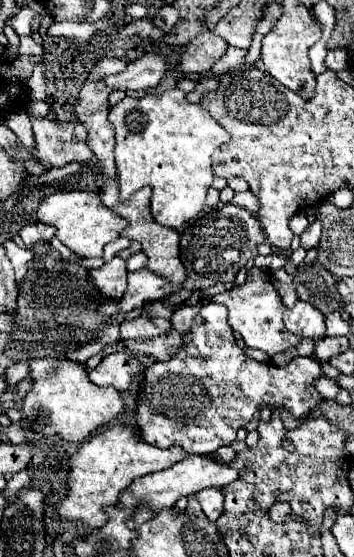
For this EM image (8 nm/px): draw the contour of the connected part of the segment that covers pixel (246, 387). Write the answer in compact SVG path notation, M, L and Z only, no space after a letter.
M204 304L196 314L190 332L198 352L202 352L202 358L190 358L180 350L174 350L170 360L154 362L142 374L140 394L136 398L136 424L142 440L146 440L148 444L156 448L180 446L188 454L212 454L220 446L230 446L236 440L236 430L244 428L262 404L286 408L294 416L302 418L308 416L324 400L312 386L304 386L314 384L314 380L322 376L320 362L316 362L314 358L294 358L284 368L278 368L274 364L250 360L248 356L244 356L242 348L236 346L232 328L228 328L228 310L222 304Z

